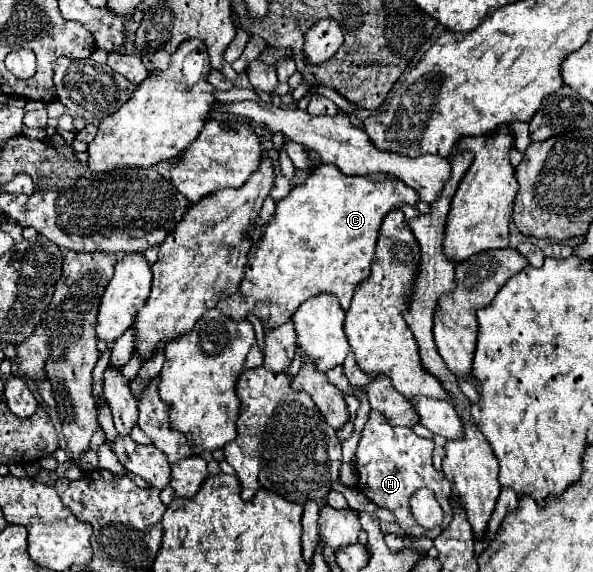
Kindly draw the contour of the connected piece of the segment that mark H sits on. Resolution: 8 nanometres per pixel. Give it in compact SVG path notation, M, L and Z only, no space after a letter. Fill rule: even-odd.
M371 411L369 421L365 423L357 447L357 473L359 473L359 483L357 489L365 493L365 497L375 503L377 507L389 509L395 515L395 523L413 537L429 537L435 539L437 535L443 533L443 529L451 523L451 507L449 507L449 495L451 495L451 483L445 479L443 471L437 471L431 463L433 455L433 441L431 439L421 439L417 437L409 427L393 427L385 419L381 411ZM421 485L429 487L437 501L441 503L445 511L445 519L439 527L435 529L423 529L415 523L415 519L409 513L409 497L413 491L417 491Z

